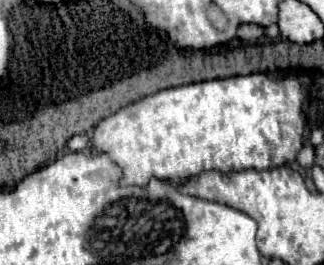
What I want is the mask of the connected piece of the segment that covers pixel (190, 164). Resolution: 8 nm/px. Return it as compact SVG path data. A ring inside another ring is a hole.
M257 72L165 88L101 120L93 144L123 168L123 186L147 186L151 176L179 184L205 170L277 168L293 162L303 146L303 99L295 74L271 80Z

